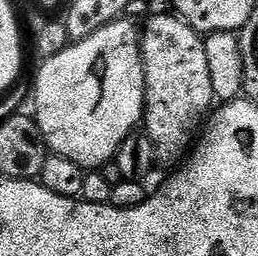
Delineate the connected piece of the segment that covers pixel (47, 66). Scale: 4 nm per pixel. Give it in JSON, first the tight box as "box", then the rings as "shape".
{"box":[33,21,147,172],"shape":[[[123,21],[90,31],[84,42],[72,41],[59,55],[46,59],[35,78],[33,117],[48,151],[81,164],[88,172],[114,162],[121,144],[136,133],[143,120],[147,81],[141,30],[134,21]]]}

